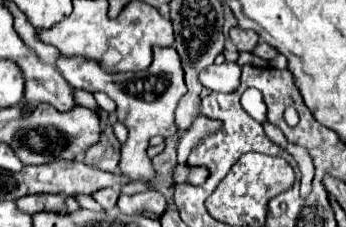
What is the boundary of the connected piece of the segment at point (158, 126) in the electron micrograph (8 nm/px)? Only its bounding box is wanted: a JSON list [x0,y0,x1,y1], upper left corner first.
[59,46,185,180]

